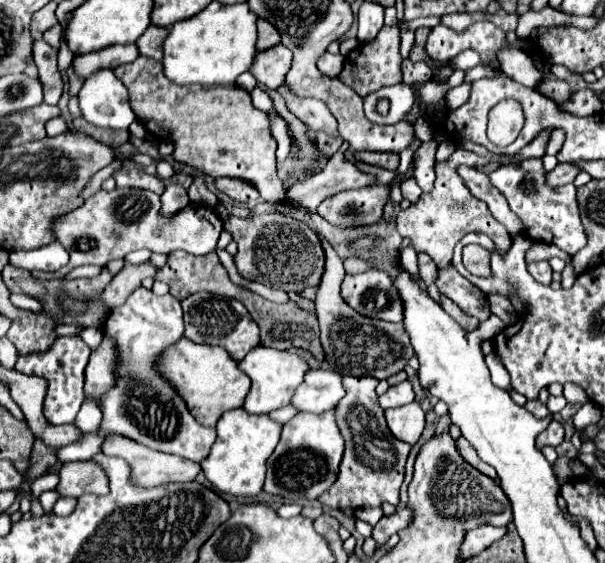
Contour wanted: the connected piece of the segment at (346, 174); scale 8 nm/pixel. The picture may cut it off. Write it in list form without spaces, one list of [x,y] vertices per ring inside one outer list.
[[[344,141],[340,149],[330,157],[328,167],[314,175],[308,181],[296,183],[290,191],[286,201],[292,201],[296,207],[304,207],[308,211],[316,211],[318,205],[326,199],[332,197],[344,189],[360,189],[370,185],[370,177],[358,171],[352,163],[344,161],[342,153],[348,150],[348,142]]]

